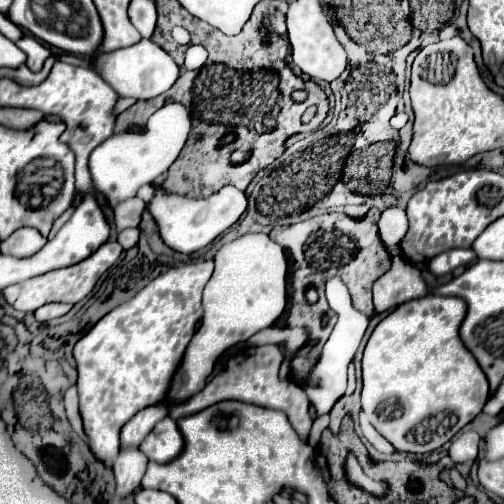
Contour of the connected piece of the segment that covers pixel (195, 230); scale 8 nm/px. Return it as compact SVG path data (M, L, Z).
M153 183L153 191L155 193L153 193L153 199L149 201L147 209L159 227L161 239L165 241L167 247L171 247L173 251L185 253L185 255L207 247L215 237L219 237L233 223L237 223L237 219L247 209L247 197L231 185L223 187L219 193L211 195L207 199L189 199L185 195L171 193L161 183Z

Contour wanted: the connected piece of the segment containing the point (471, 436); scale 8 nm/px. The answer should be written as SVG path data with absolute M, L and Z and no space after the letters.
M465 431L459 437L453 439L449 455L455 463L463 463L469 459L475 459L479 453L479 435L475 431Z

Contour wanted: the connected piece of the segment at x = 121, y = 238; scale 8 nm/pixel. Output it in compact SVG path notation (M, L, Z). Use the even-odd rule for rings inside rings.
M125 229L125 231L121 231L119 235L117 235L117 241L123 245L123 249L127 251L127 249L131 249L131 247L135 247L137 243L139 243L139 229Z

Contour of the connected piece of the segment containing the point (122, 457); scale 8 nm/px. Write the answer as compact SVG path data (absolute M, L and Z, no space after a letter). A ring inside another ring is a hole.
M125 447L117 453L117 457L113 461L113 471L115 471L119 497L129 495L141 483L147 463L149 463L149 459L145 457L145 453L139 447Z

